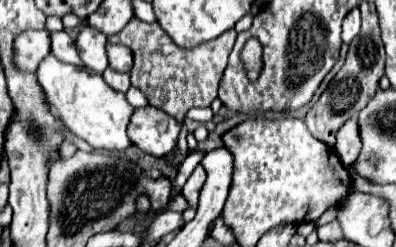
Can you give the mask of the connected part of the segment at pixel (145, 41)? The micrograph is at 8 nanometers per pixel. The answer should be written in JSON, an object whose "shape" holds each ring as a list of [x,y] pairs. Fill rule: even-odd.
{"shape":[[[132,18],[120,34],[114,34],[112,38],[108,38],[110,44],[124,44],[134,54],[134,66],[130,70],[132,86],[144,92],[150,106],[164,110],[166,114],[176,118],[178,124],[182,126],[176,150],[172,152],[172,158],[170,158],[172,166],[182,164],[184,158],[188,156],[188,146],[186,146],[188,128],[184,126],[184,116],[190,108],[209,107],[217,98],[218,82],[228,64],[228,54],[234,46],[234,38],[236,38],[236,30],[228,30],[220,34],[218,38],[204,42],[196,46],[194,50],[186,52],[174,46],[174,42],[166,36],[166,32],[160,28],[158,22],[148,24],[138,18]]]}

